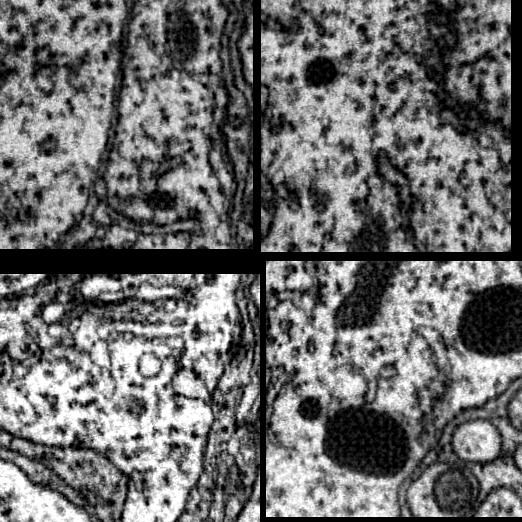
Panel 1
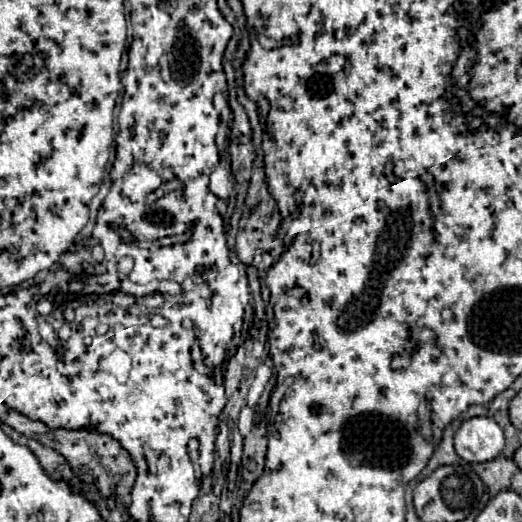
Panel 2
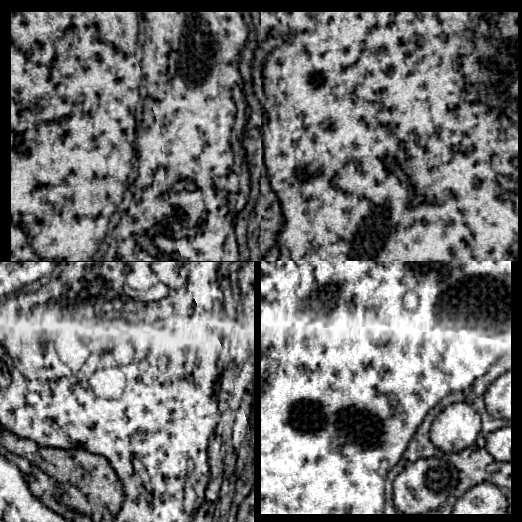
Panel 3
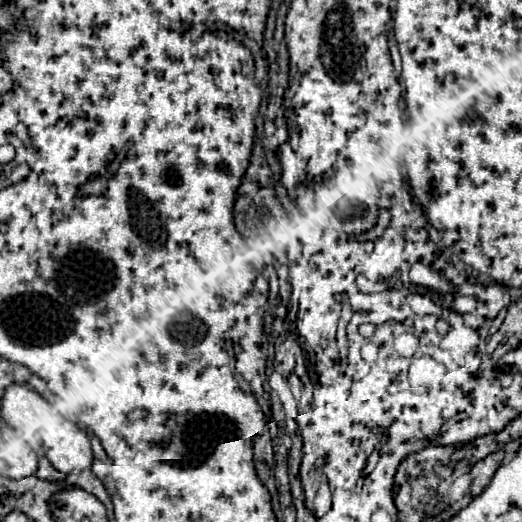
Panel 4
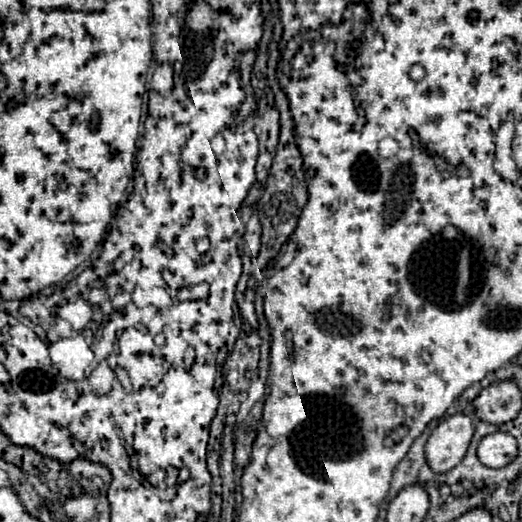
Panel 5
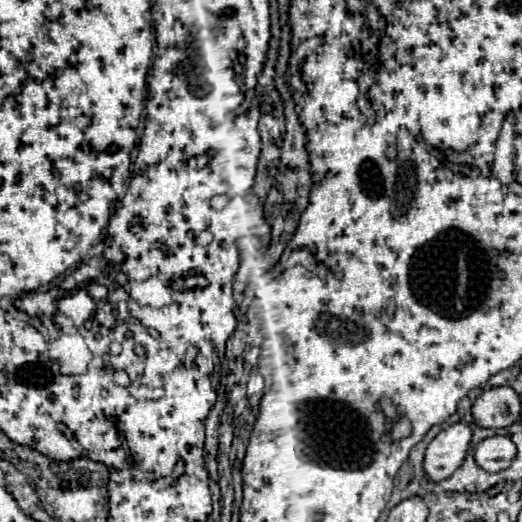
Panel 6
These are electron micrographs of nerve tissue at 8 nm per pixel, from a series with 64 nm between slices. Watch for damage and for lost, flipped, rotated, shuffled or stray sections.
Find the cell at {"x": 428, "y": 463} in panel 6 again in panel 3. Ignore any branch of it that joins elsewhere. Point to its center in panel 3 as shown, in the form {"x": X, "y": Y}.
{"x": 459, "y": 425}

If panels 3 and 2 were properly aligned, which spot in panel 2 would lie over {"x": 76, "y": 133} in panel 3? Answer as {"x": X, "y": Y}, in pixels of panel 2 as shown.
{"x": 58, "y": 118}

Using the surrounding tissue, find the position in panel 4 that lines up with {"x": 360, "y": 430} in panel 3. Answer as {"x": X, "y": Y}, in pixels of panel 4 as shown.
{"x": 159, "y": 449}

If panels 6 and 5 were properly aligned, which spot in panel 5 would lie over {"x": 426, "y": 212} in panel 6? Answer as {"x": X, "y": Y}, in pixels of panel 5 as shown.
{"x": 424, "y": 207}

